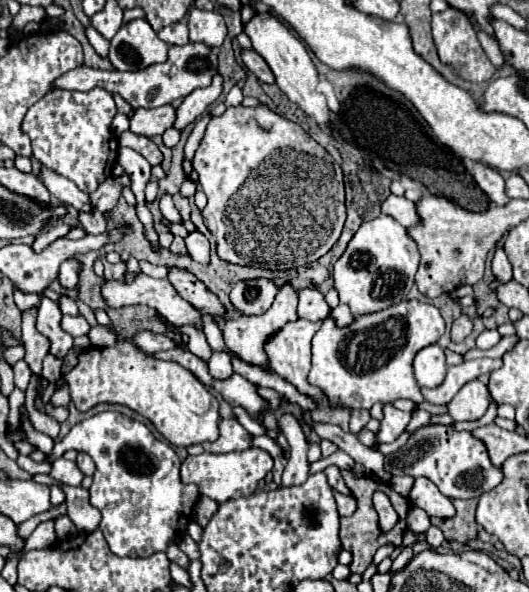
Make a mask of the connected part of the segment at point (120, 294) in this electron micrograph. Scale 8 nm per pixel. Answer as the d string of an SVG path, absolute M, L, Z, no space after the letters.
M144 273L136 275L132 281L106 279L104 285L102 285L102 299L106 301L108 307L114 307L114 309L128 307L128 305L140 305L142 303L142 305L148 305L148 307L154 307L156 311L160 311L170 323L174 323L178 327L180 325L190 325L190 323L200 327L200 313L198 313L198 309L194 309L188 301L184 301L168 279L154 279L154 277L148 277Z

